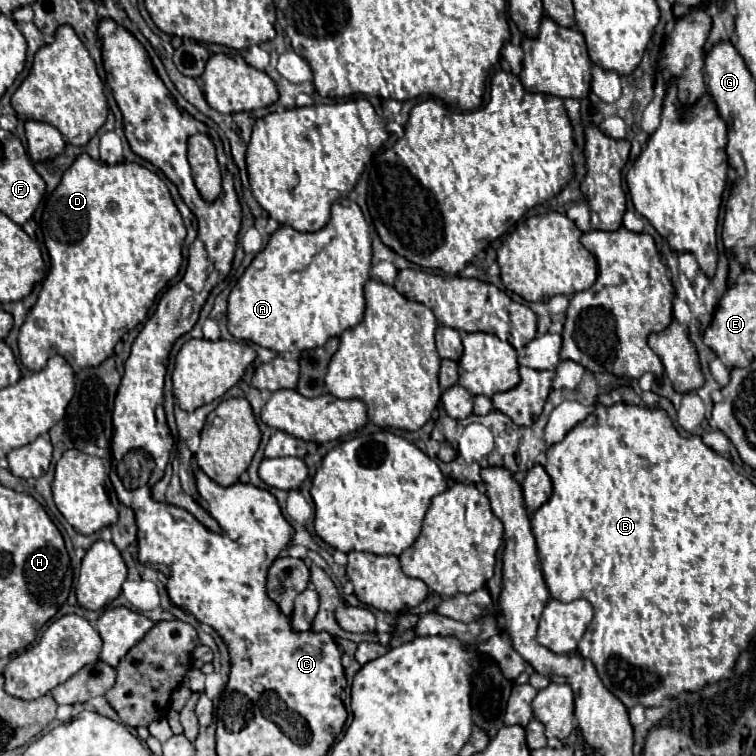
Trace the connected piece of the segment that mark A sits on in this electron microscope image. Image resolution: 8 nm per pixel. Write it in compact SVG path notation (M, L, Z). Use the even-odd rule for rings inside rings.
M342 197L332 205L332 217L324 229L316 233L300 233L282 225L272 233L268 245L254 257L250 267L238 279L228 297L228 331L238 341L252 341L274 353L310 351L324 347L332 337L340 337L344 329L358 325L364 317L364 283L370 279L372 247L368 249L368 225L360 207Z

